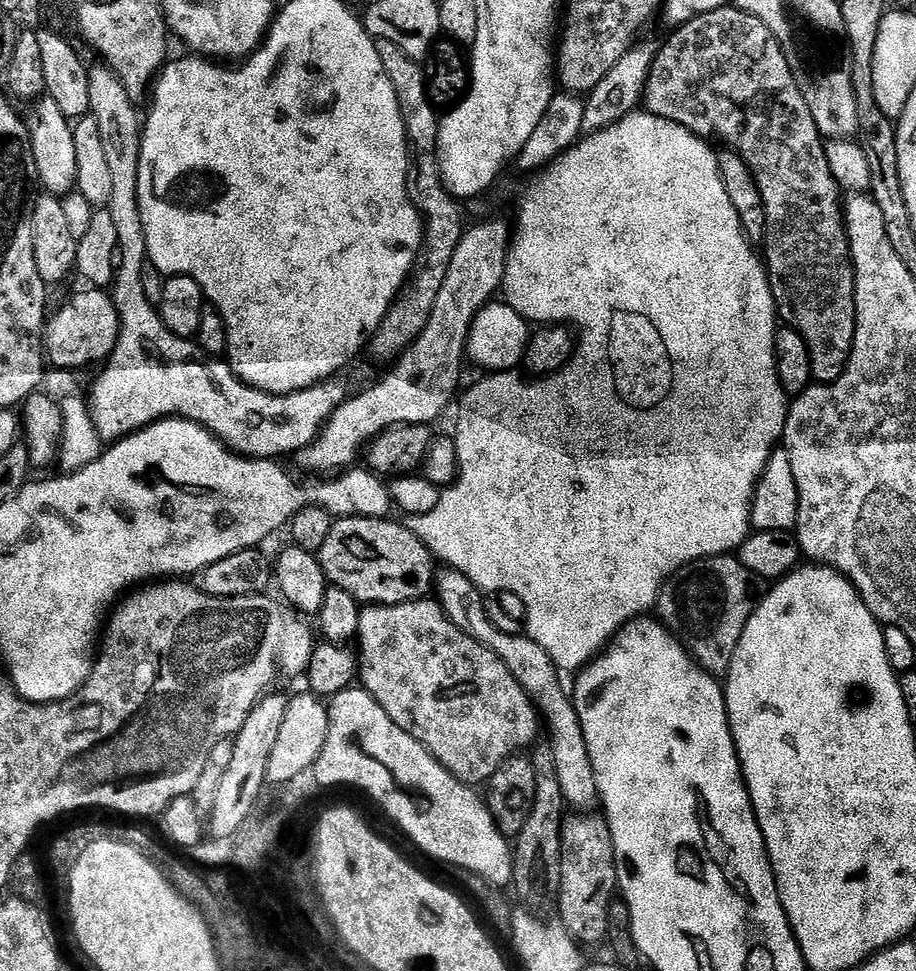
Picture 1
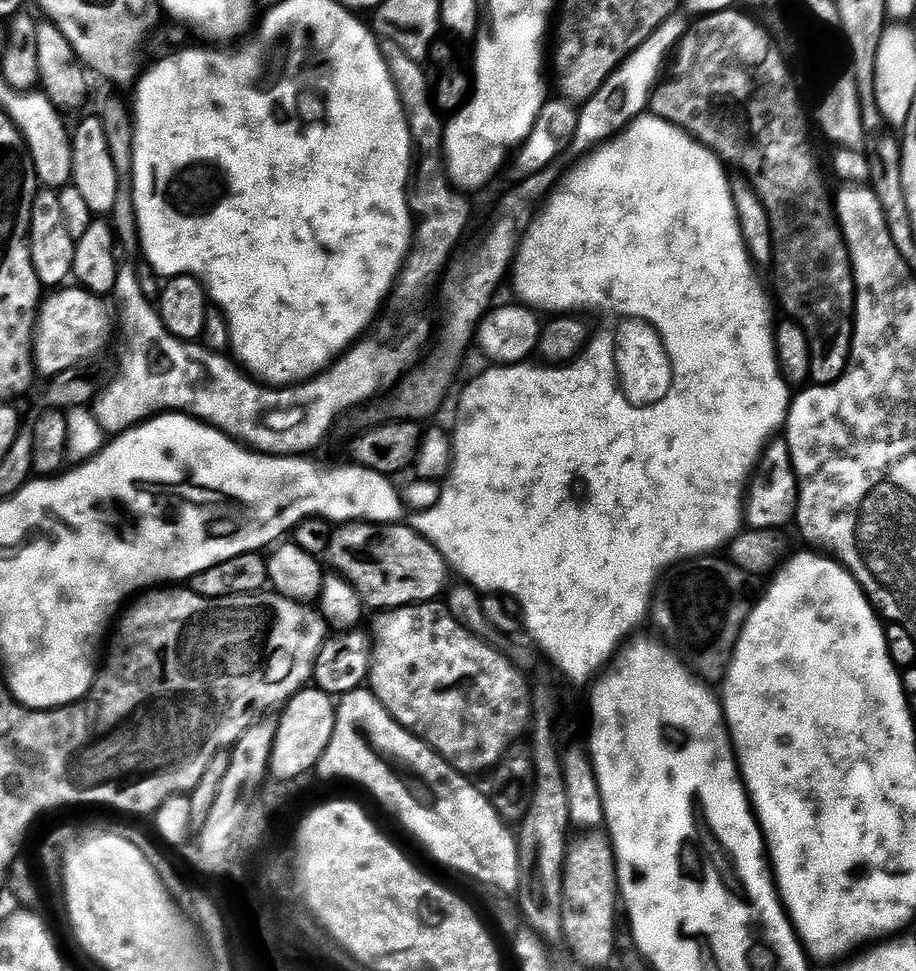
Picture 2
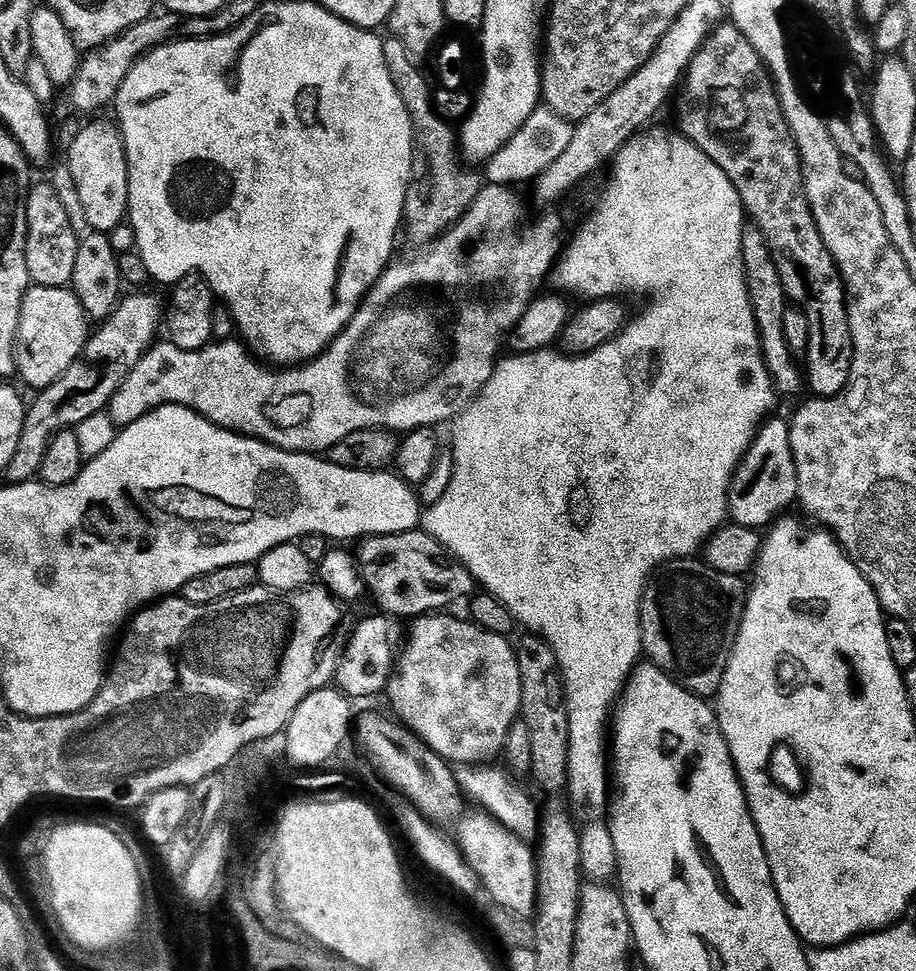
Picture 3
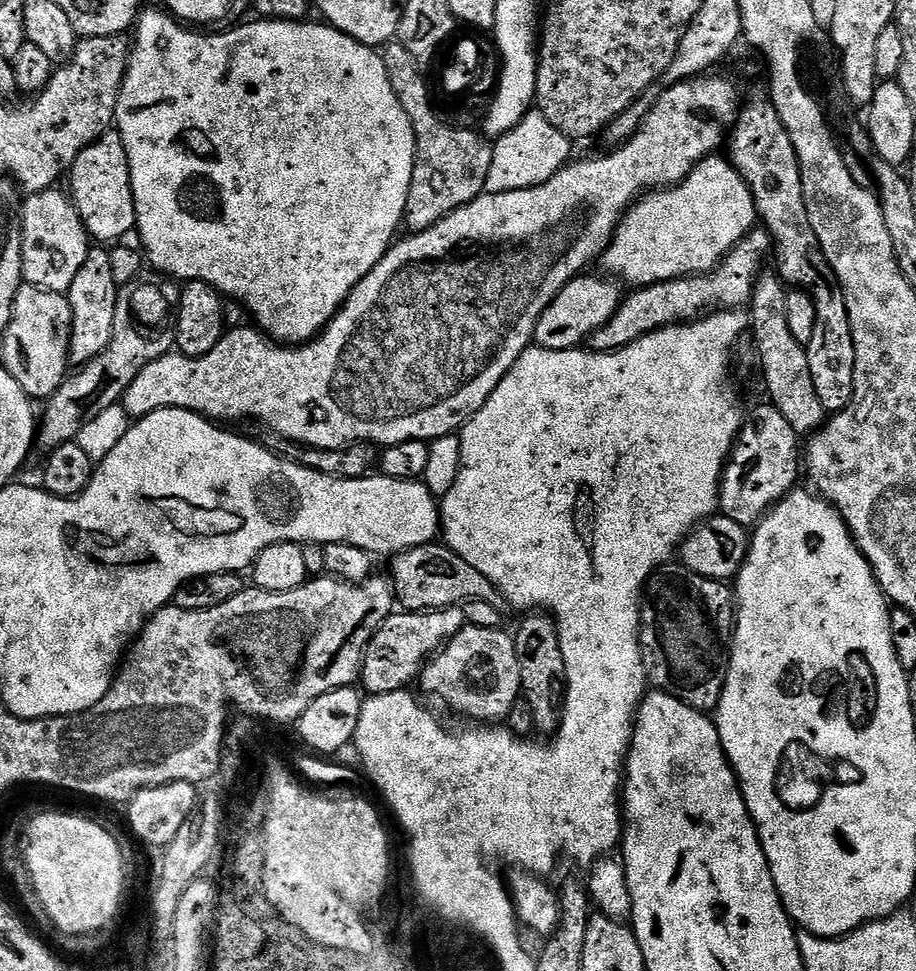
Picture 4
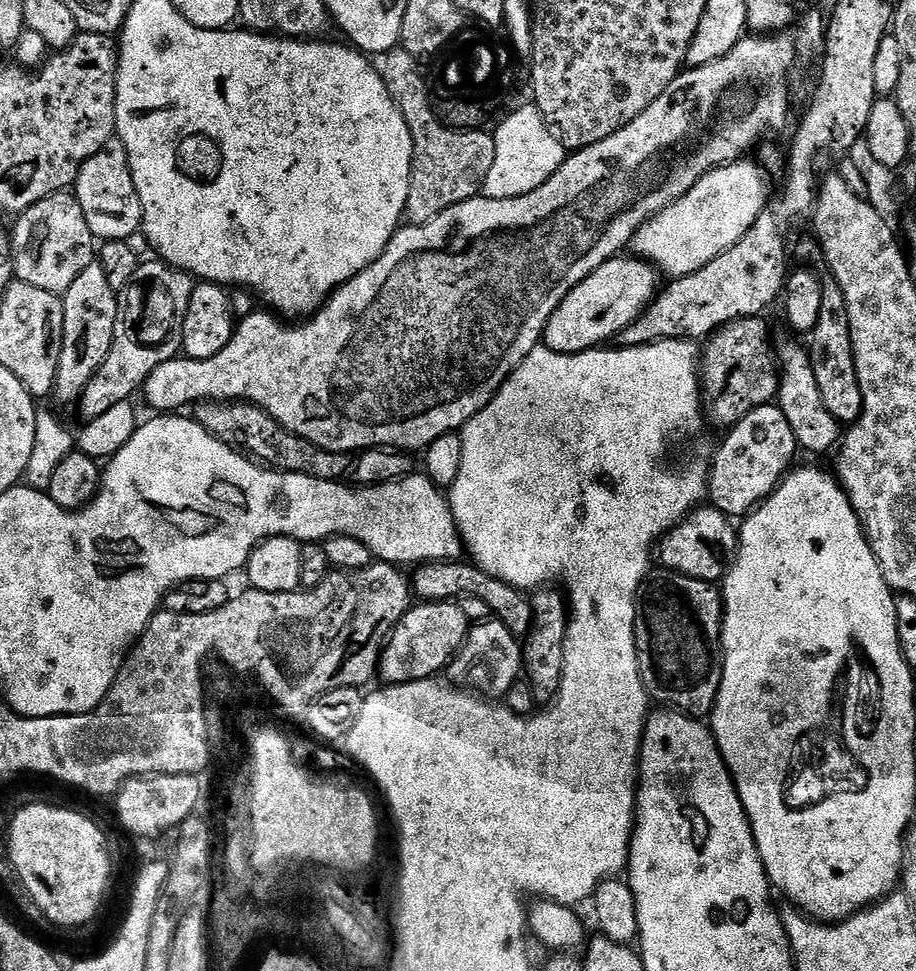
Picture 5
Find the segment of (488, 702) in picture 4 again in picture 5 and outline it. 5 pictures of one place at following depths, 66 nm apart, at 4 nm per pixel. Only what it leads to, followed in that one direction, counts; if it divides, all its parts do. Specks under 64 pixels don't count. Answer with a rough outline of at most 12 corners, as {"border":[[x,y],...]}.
{"border":[[501,620],[468,629],[446,676],[496,702],[521,679],[521,641]]}

